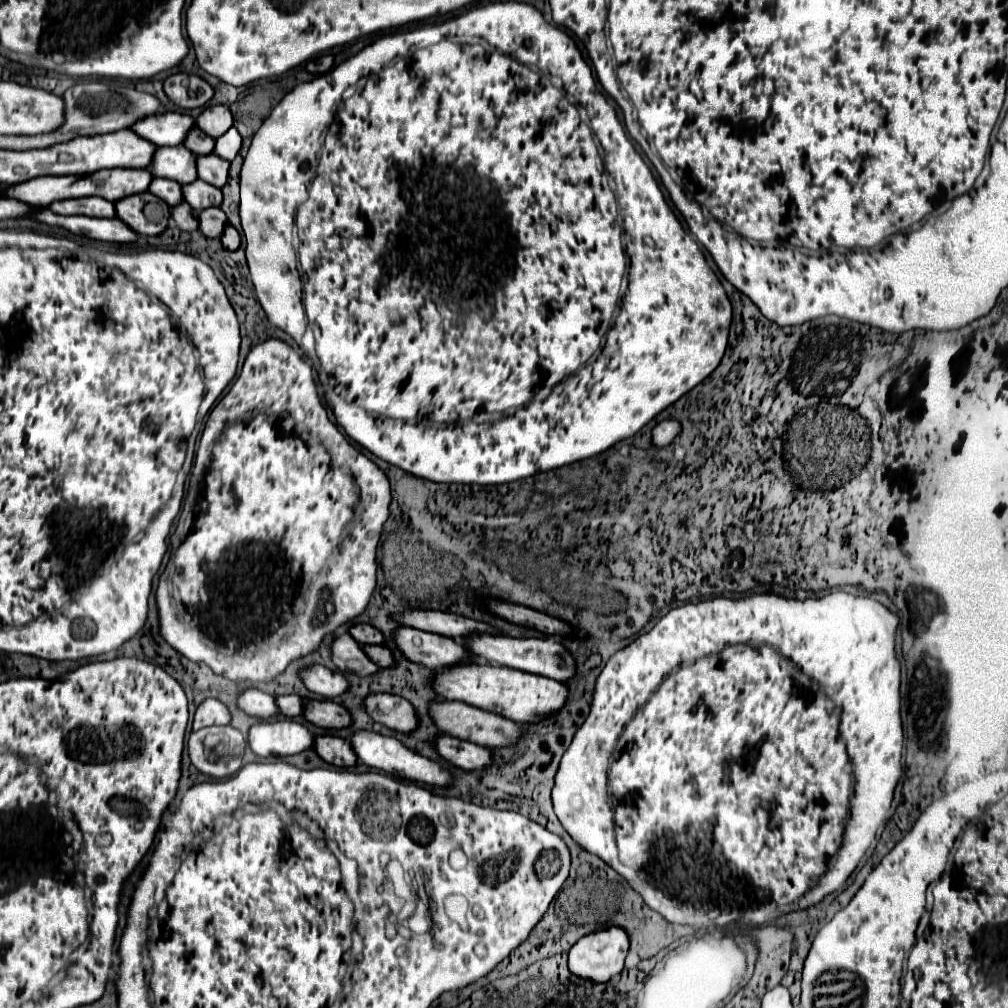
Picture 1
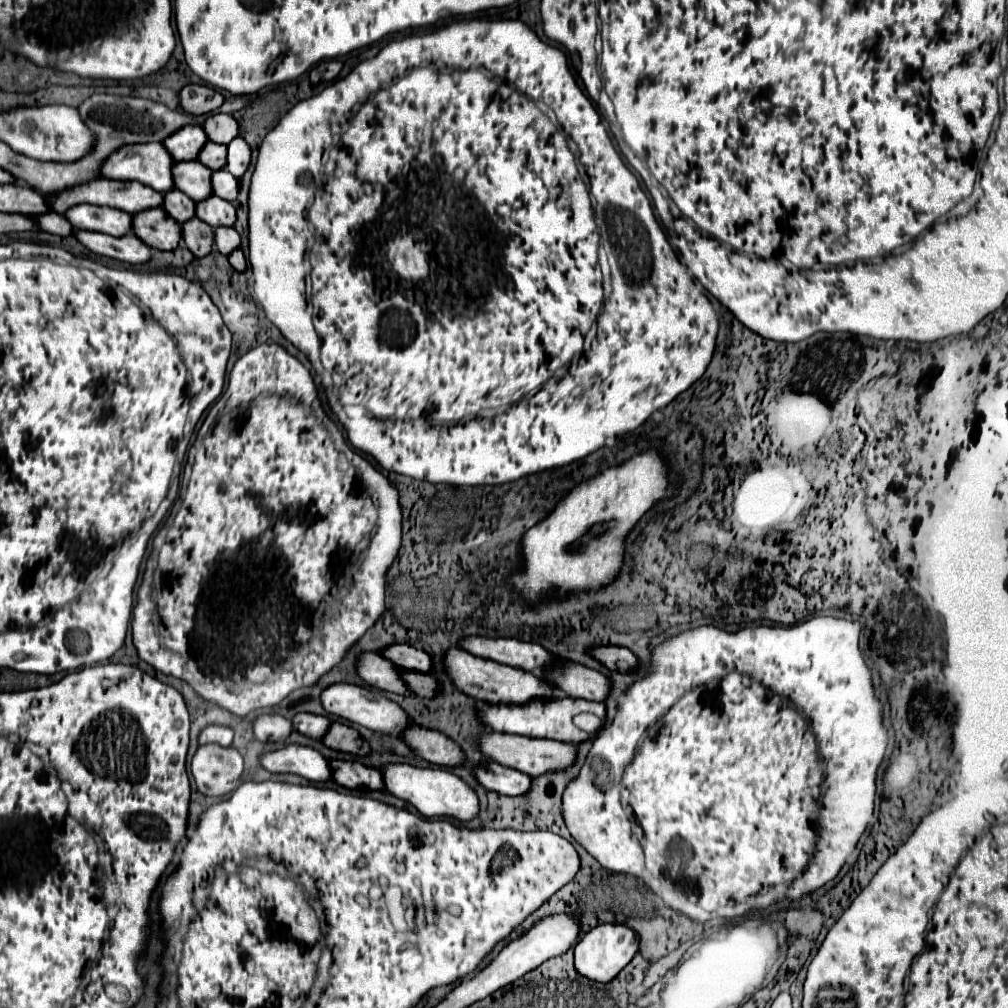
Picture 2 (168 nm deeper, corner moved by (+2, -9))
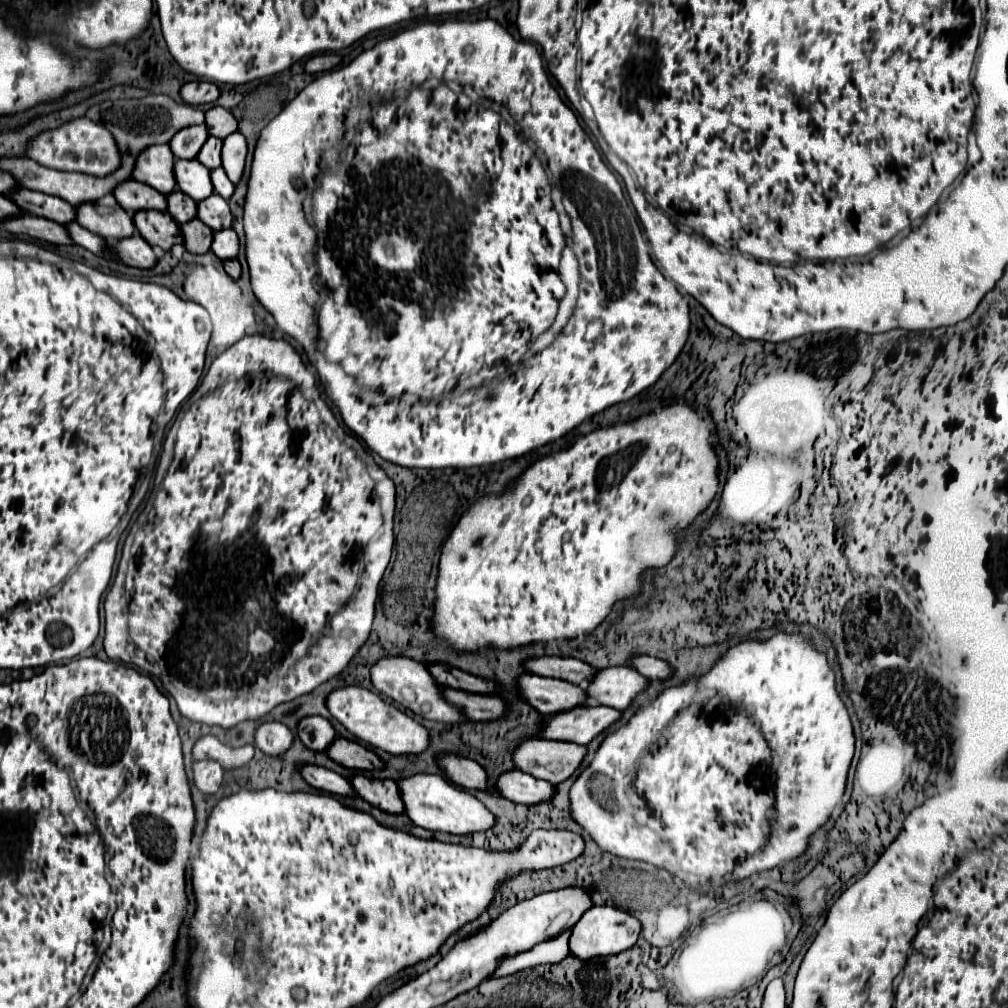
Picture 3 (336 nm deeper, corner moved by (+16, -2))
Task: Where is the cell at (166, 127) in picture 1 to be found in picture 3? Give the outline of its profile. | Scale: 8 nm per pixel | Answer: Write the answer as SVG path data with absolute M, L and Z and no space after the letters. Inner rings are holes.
M204 124L188 126L184 130L178 130L174 138L168 142L168 146L172 148L172 154L176 158L192 160L200 152L200 146L206 142L206 138L208 138L208 130Z

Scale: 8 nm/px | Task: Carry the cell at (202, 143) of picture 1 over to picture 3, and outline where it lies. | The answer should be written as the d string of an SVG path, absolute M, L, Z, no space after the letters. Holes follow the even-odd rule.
M210 136L210 138L204 142L204 146L202 146L202 150L198 152L198 156L196 156L198 162L204 164L204 166L210 168L210 170L218 168L218 166L220 166L220 148L222 148L222 140Z

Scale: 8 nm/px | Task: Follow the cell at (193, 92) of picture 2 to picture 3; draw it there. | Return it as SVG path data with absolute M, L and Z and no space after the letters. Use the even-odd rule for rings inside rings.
M186 82L182 88L180 88L180 96L186 104L192 104L192 106L198 106L198 104L206 104L206 102L216 102L220 90L214 82Z

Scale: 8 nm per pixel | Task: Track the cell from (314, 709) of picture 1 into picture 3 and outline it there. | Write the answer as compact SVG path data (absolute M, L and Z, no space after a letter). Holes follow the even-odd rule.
M336 738L336 740L328 746L326 754L328 754L332 760L336 760L338 764L348 766L348 768L374 770L374 768L380 768L380 766L382 766L380 758L378 758L372 750L364 748L364 746L358 744L358 742L350 742L348 738Z

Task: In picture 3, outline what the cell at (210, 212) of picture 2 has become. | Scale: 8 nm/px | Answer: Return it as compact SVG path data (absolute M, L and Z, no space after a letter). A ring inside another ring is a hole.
M212 194L206 200L198 202L198 218L212 230L224 230L232 226L232 214L228 202L218 194Z

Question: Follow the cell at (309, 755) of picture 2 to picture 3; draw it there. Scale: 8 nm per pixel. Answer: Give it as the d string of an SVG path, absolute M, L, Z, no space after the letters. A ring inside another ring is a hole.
M304 764L304 766L300 766L300 776L312 788L318 788L318 790L324 790L330 794L338 794L338 796L356 796L352 786L348 786L348 780L328 768L322 768L316 764L312 764L312 766Z

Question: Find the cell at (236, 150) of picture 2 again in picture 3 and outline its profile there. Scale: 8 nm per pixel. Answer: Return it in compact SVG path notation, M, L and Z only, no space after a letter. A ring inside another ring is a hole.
M240 132L230 134L224 138L224 146L222 146L222 168L226 170L228 178L238 184L242 170L244 170L244 162L246 162L246 140Z

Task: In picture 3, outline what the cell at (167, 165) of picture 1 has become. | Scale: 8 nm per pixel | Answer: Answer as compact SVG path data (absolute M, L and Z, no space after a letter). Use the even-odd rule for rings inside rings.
M176 160L174 178L176 178L178 190L188 194L196 202L208 198L214 192L212 182L210 182L210 170L206 166L202 166L198 160L190 160L190 162Z

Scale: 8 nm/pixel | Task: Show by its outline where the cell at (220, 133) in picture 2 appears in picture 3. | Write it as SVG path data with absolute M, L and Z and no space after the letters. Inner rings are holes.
M214 106L206 112L206 126L208 126L208 134L216 138L226 138L228 134L238 130L238 122L232 116L232 112L222 106Z

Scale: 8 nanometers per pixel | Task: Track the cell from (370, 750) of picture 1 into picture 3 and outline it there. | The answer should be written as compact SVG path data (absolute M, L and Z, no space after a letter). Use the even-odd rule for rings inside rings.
M414 774L408 778L400 778L398 782L400 796L406 808L406 814L416 826L422 826L426 830L438 830L438 832L450 832L450 834L468 834L468 832L480 832L486 828L492 828L492 814L482 806L478 798L474 798L468 790L452 786L448 780L444 780L438 774Z

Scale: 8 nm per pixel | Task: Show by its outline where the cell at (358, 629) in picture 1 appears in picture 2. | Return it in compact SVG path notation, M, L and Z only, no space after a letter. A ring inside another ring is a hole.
M390 645L388 649L382 651L382 655L390 661L394 661L396 665L402 665L402 669L408 671L420 671L420 673L430 673L434 663L430 659L430 655L422 649L416 649L412 645Z

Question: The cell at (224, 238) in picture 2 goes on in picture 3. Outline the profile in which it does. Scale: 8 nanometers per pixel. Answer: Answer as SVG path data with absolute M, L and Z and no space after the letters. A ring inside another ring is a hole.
M232 228L228 230L218 230L214 232L214 242L212 242L212 252L220 258L220 260L228 260L228 258L236 258L238 254L238 236Z

